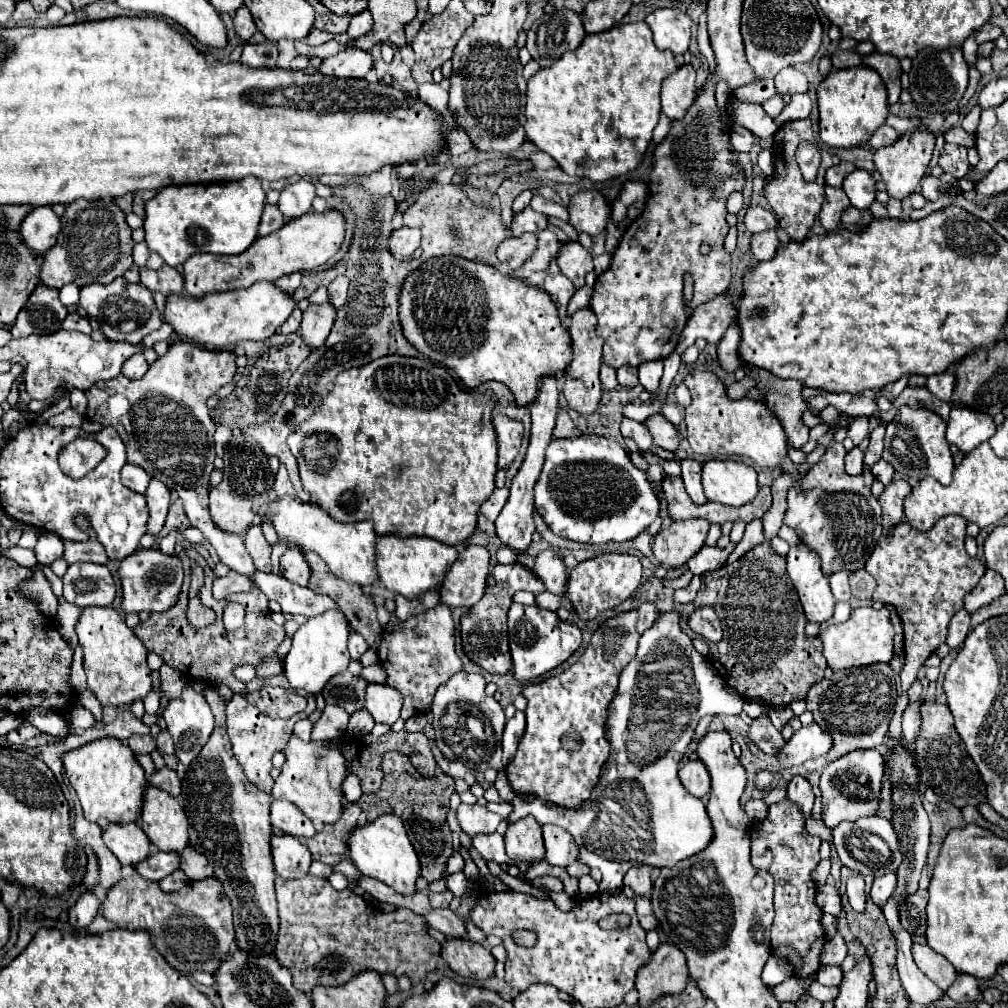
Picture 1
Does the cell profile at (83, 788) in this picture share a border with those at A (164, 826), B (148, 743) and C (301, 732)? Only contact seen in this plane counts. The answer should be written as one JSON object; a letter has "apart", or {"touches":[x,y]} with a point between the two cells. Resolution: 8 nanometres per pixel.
{"A":{"touches":[142,801]},"B":{"touches":[130,748]},"C":"apart"}

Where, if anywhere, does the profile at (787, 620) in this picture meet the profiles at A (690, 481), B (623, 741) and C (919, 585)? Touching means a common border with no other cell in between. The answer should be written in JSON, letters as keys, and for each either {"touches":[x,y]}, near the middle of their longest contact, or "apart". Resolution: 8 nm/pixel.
{"A":"apart","B":{"touches":[724,679]},"C":"apart"}

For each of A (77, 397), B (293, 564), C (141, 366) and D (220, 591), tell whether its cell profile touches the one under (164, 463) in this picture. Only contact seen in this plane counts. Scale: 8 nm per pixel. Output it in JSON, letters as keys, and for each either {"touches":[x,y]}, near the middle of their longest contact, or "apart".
{"A":{"touches":[86,403]},"B":"apart","C":{"touches":[135,378]},"D":{"touches":[240,573]}}

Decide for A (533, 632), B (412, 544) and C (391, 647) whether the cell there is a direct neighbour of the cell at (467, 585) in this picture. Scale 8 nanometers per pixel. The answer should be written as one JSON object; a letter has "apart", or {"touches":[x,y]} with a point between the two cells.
{"A":"apart","B":{"touches":[448,570]},"C":{"touches":[446,605]}}

